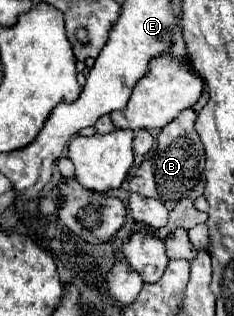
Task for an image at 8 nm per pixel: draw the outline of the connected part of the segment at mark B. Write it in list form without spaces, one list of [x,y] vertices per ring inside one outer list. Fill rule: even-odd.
[[[203,91],[201,99],[193,107],[185,109],[171,123],[167,123],[159,131],[157,145],[149,151],[147,159],[143,159],[143,163],[133,169],[133,175],[129,177],[129,189],[133,193],[161,199],[161,203],[167,207],[169,223],[157,229],[159,237],[163,239],[177,227],[191,229],[199,223],[205,223],[209,217],[207,213],[199,213],[195,209],[195,199],[203,195],[203,187],[205,187],[205,173],[203,173],[205,171],[205,149],[193,125],[195,125],[199,111],[205,107],[205,103],[207,103],[207,91]]]

